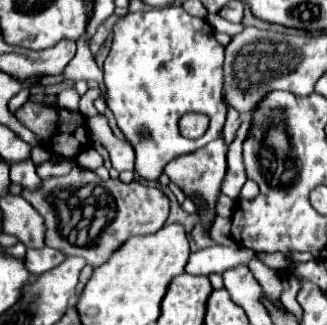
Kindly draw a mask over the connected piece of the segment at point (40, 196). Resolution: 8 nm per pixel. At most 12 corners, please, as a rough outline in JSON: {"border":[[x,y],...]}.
{"border":[[73,166],[21,196],[45,244],[101,266],[169,216],[159,188]]}

